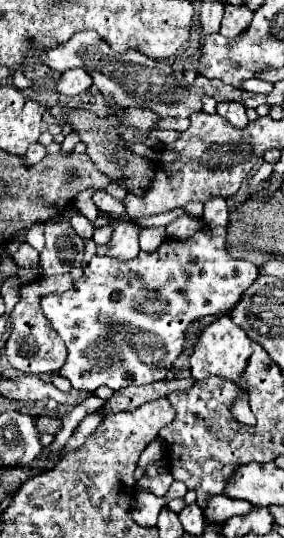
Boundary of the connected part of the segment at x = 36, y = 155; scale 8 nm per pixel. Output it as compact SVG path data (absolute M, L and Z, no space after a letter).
M40 142L32 144L32 146L28 148L28 152L24 154L26 164L36 164L36 162L40 162L44 156L46 156L46 146L44 146L44 144L40 144Z

